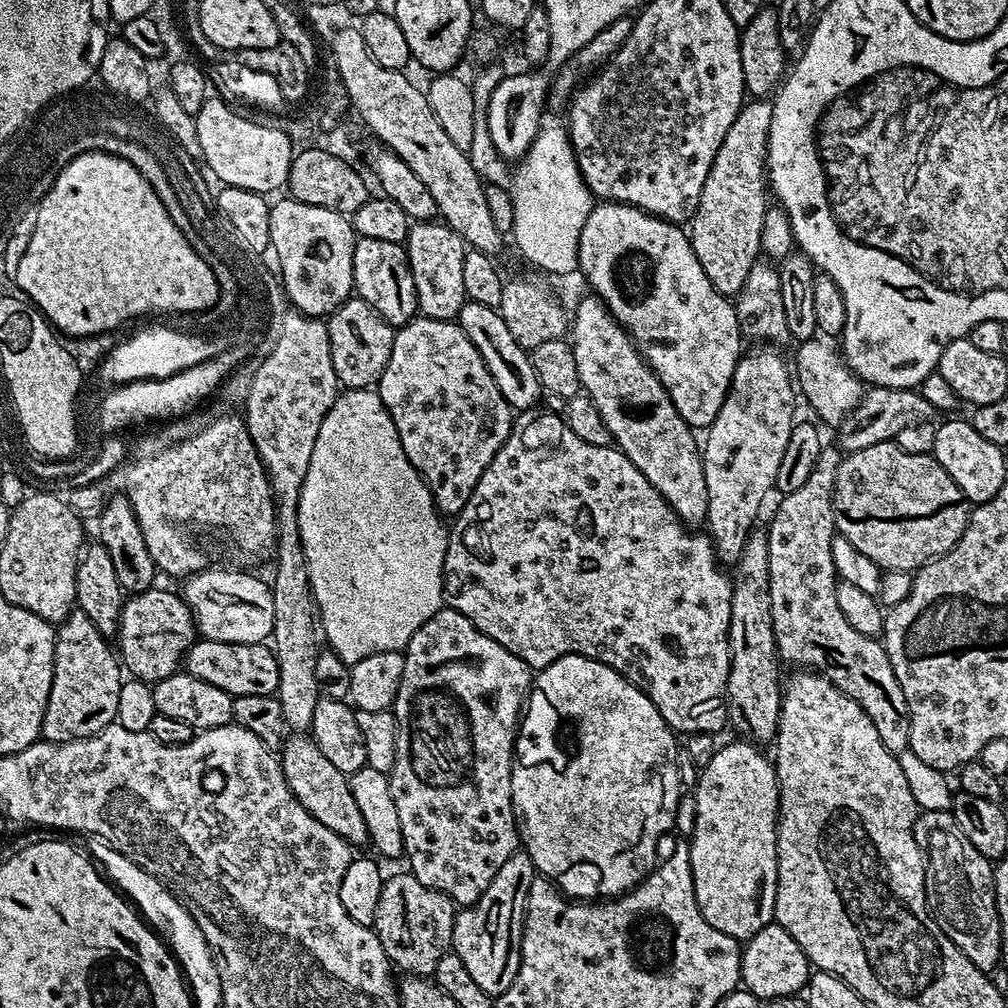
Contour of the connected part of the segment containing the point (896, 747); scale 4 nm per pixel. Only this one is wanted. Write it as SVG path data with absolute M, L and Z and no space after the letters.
M828 446L821 447L818 454L818 462L814 466L814 471L811 472L810 478L806 478L806 483L803 486L798 486L798 490L793 492L783 493L779 497L780 505L776 508L776 513L772 516L772 525L767 525L768 545L770 546L770 598L772 599L772 617L774 618L774 634L776 635L776 651L783 663L800 664L801 669L818 672L820 675L830 681L838 690L842 690L850 698L854 698L854 702L858 702L858 706L862 706L862 710L866 710L866 714L870 718L870 722L874 722L874 730L878 730L878 738L882 738L882 742L886 746L886 750L895 752L909 751L908 743L910 742L910 714L906 706L906 694L902 694L902 686L898 686L898 678L894 678L894 670L890 666L890 658L888 651L884 648L883 643L879 639L867 636L866 634L858 634L858 630L854 630L854 626L850 626L850 622L846 622L846 614L842 614L842 610L838 610L838 598L836 597L836 585L838 577L834 570L834 558L830 554L830 546L832 540L838 535L836 523L834 522L834 510L832 509L832 487L836 481L838 474L838 466L842 459L842 452L839 447Z

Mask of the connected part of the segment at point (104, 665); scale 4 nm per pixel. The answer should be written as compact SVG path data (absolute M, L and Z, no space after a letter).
M74 610L59 625L56 634L56 661L54 678L42 736L50 744L69 744L71 740L85 740L109 727L118 714L118 694L124 680L122 664L117 653L108 649L109 637L103 636L88 615Z

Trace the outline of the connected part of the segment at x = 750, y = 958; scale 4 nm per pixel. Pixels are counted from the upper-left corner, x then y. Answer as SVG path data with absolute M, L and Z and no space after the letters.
M771 923L743 945L740 958L740 978L743 987L761 1001L775 996L795 996L805 991L810 975L810 965L802 946L778 923Z

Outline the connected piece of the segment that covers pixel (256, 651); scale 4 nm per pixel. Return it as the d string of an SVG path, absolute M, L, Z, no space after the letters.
M197 639L188 650L186 670L191 676L202 678L202 682L218 686L218 690L228 693L233 698L246 695L271 696L279 686L279 664L273 649L267 643L231 644Z

